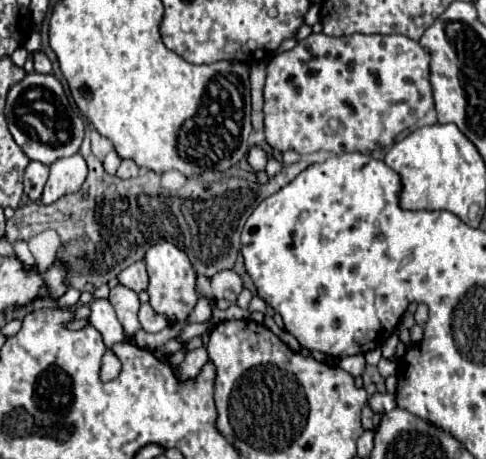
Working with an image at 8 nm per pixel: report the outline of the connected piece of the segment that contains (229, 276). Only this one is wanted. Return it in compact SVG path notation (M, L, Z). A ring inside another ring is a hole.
M219 271L211 279L211 287L213 287L215 299L227 299L227 301L235 303L235 299L239 297L239 293L243 289L243 281L235 271Z

